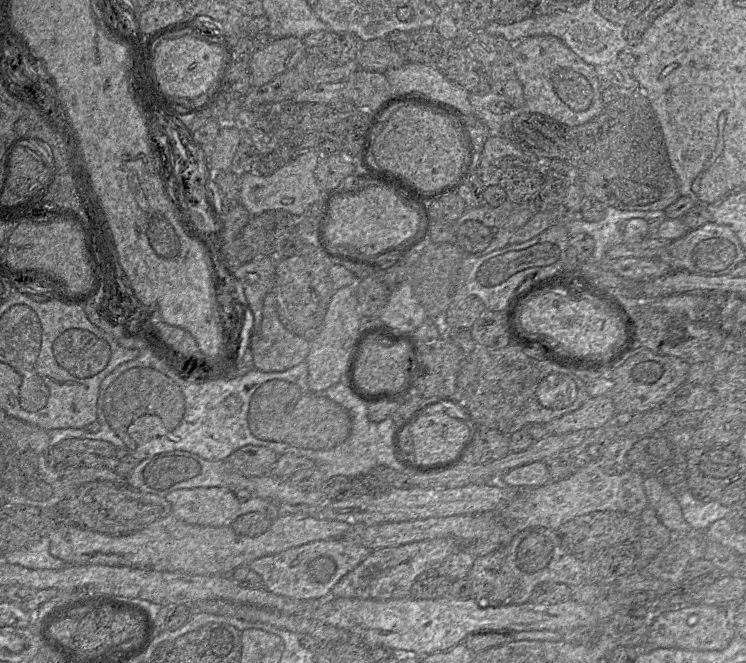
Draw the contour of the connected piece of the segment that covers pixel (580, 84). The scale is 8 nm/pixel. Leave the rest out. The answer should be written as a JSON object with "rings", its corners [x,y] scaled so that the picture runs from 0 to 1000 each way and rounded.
{"rings":[[[739,53],[706,56],[689,65],[690,116],[701,133],[702,166],[732,175],[749,187],[771,192],[810,164],[808,125],[798,104],[751,59]]]}

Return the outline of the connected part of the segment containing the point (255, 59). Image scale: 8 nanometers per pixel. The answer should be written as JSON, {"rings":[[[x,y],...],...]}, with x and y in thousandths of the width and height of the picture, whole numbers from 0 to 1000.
{"rings":[[[382,56],[362,65],[335,86],[336,133],[350,131],[393,104],[412,83],[406,59]]]}

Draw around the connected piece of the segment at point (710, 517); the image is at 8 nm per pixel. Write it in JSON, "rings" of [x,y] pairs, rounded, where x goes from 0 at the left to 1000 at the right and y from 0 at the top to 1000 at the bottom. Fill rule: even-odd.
{"rings":[[[921,738],[906,745],[918,786],[932,802],[944,802],[954,789],[976,781],[979,765],[962,754],[941,757],[933,753]]]}

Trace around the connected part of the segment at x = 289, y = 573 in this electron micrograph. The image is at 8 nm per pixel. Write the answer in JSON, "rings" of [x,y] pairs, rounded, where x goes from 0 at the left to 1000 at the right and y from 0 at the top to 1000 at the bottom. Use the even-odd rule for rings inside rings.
{"rings":[[[458,811],[428,814],[346,842],[332,855],[350,869],[361,893],[402,905],[437,905],[445,887],[488,846],[497,830]]]}

